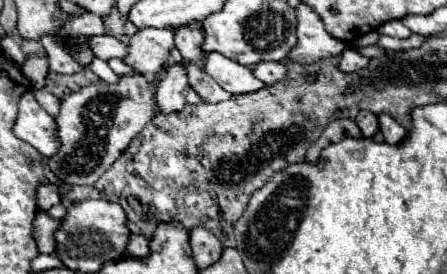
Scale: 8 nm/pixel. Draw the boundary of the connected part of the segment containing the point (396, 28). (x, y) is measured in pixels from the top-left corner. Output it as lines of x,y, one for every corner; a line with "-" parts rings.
386,21
386,23
384,23
384,25
380,25
376,31
378,31
378,33
382,33
382,35
398,37
398,39
404,39
404,37
408,37
408,35
410,35
410,29
406,29
400,21

